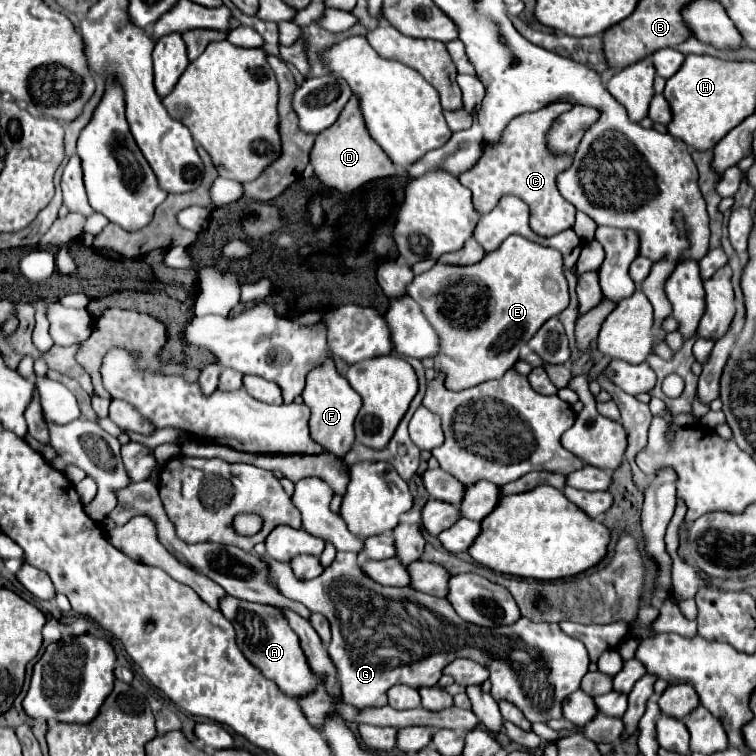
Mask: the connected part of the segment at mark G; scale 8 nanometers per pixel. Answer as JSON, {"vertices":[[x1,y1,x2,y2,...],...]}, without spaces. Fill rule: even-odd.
{"vertices":[[337,552,331,566,323,570,321,576,313,580,297,580,291,566,285,562,277,562,269,556,261,556,265,564,269,564,269,582,289,600,305,604,311,612,323,614,331,624,331,644,327,648,329,658,337,668,337,680,341,686,341,696,345,702,365,708,365,706,385,706,387,690,395,684,407,684,411,688,435,686,441,678,441,670,455,658,471,658,483,664,491,676,491,696,501,702,507,700,515,704,529,722,547,722,551,718,563,718,561,704,563,700,575,692,581,684,581,678,587,674,589,656,583,642,569,638,561,632,559,624,535,624,529,618,519,618,513,626,501,628,481,628,461,620,455,610,449,606,447,598,437,598,409,586,381,586,369,580,359,566,357,554,353,552]]}

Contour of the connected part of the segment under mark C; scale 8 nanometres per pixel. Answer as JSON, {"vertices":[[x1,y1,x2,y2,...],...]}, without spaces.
{"vertices":[[555,102,543,110,513,118,497,140,497,146,481,152,481,158,465,170,465,174,457,176,459,182,471,190,474,206,480,215,491,212,503,194,513,194,531,208,531,230,535,234,549,238,565,228,573,228,577,210,571,202,559,196,556,185,557,174,565,170,569,162,567,158,549,156,545,148,545,132,551,128,553,120,571,106,571,102]]}

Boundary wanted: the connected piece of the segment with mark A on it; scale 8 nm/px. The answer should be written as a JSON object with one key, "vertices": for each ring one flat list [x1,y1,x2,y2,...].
{"vertices":[[225,596,219,604,221,604,219,610,223,612,223,616,233,622,233,628,237,634,237,646,241,648,245,658,253,666,257,666,257,670,261,670,261,674,267,680,273,680,285,696,299,700,311,694,313,690,317,690,319,686,323,686,323,676,311,670,301,650,297,634,289,628,287,620,279,610,275,610,275,606,255,604,233,596]]}

